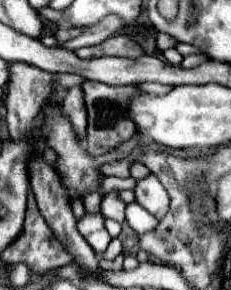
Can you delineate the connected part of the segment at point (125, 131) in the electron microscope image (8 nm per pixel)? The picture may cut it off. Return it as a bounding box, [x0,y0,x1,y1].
[82,79,142,157]

